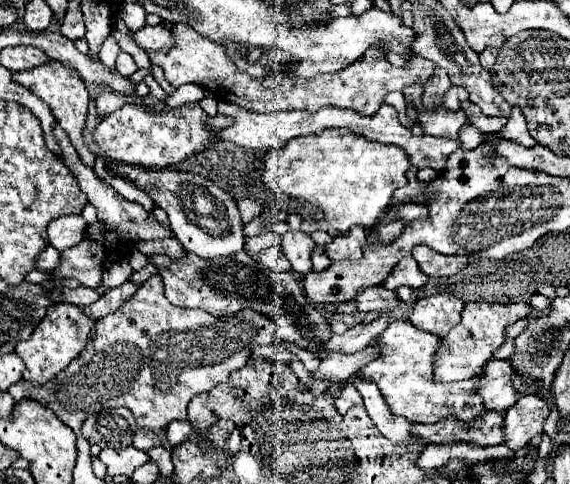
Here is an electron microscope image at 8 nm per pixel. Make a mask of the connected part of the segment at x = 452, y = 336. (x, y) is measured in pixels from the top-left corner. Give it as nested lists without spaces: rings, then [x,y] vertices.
[[[466,303],[466,307],[462,309],[460,325],[456,325],[448,335],[440,339],[440,349],[436,351],[434,363],[434,379],[446,383],[480,375],[484,365],[492,359],[494,349],[504,343],[504,329],[514,321],[523,319],[523,316],[529,317],[531,313],[532,308],[527,303]]]

